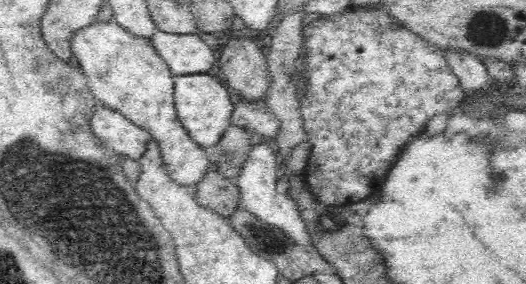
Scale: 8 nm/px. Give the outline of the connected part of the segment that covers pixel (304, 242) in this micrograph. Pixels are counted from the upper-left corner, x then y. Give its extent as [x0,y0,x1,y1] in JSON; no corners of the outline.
[235,143,314,247]

